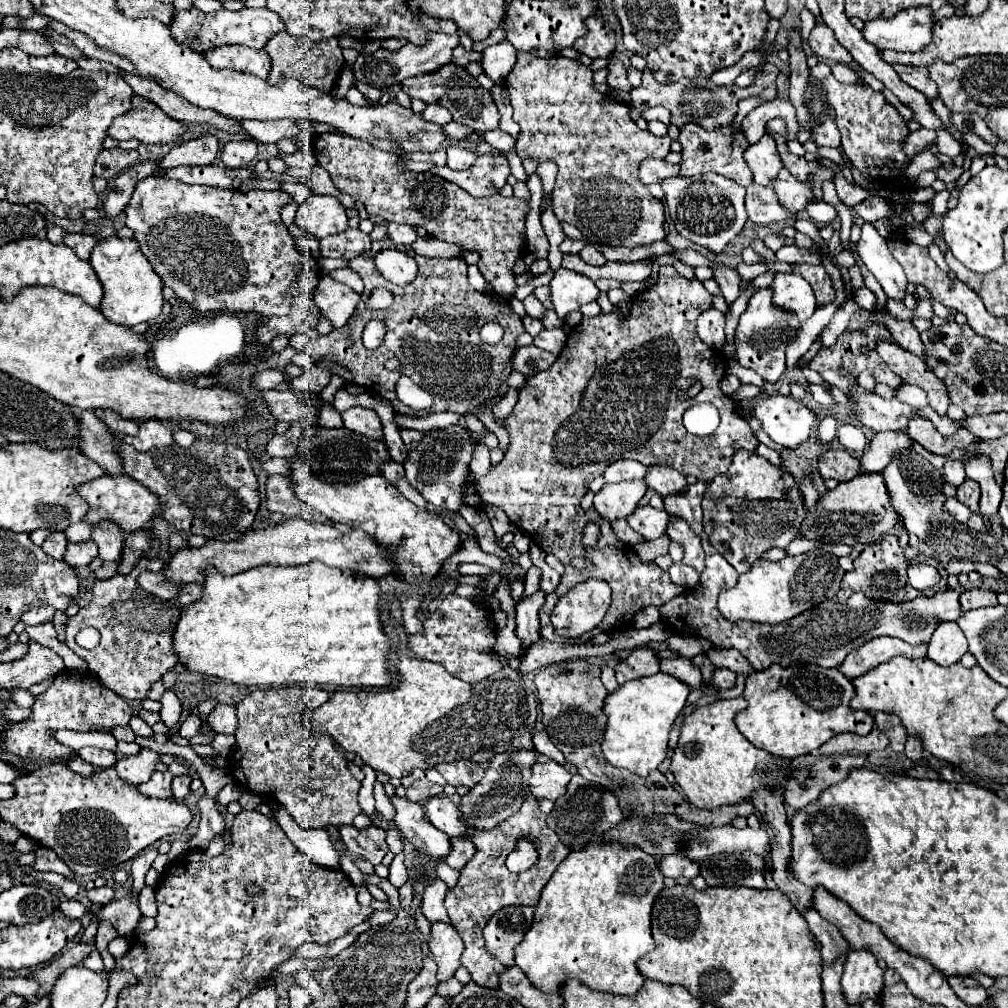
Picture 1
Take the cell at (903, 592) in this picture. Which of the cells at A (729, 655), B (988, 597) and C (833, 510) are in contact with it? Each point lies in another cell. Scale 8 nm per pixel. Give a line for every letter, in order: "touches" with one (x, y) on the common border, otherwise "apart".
A: apart
B: apart
C: touches (875, 542)

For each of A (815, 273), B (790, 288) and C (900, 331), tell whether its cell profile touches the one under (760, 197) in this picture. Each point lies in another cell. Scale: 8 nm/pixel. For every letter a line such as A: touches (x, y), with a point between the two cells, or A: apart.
A: apart
B: apart
C: apart

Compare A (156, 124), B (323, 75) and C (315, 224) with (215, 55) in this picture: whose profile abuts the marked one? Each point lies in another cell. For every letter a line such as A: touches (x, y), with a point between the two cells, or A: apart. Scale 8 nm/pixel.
A: apart
B: touches (271, 62)
C: apart

